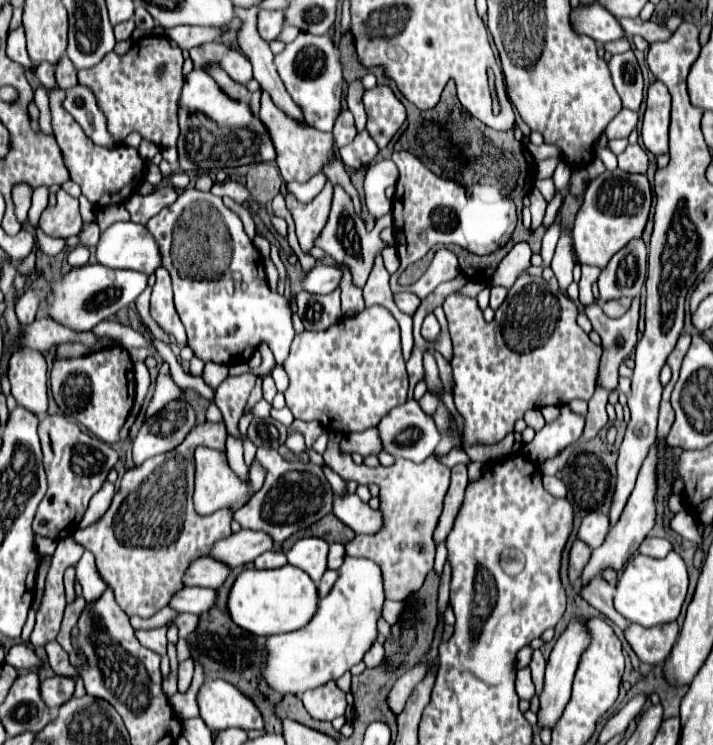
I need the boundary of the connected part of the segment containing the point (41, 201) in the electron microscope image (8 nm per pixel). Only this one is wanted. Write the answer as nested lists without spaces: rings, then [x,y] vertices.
[[[41,186],[33,191],[31,207],[28,212],[29,226],[35,228],[38,224],[42,211],[47,207],[49,188]]]

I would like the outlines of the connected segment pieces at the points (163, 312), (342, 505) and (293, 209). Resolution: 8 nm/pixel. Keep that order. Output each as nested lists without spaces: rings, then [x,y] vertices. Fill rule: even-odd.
[[[164,267],[156,269],[156,285],[152,289],[152,299],[150,299],[150,315],[152,319],[168,333],[172,335],[180,345],[186,345],[186,331],[182,321],[178,319],[178,313],[172,303],[172,283],[170,275]]]
[[[356,493],[334,495],[332,513],[346,523],[354,533],[376,533],[382,527],[382,513],[378,509],[370,509],[368,503],[360,501]]]
[[[330,181],[310,203],[300,203],[292,193],[286,191],[286,207],[294,217],[296,235],[298,235],[298,241],[300,241],[300,247],[304,253],[310,253],[316,237],[322,233],[322,229],[328,221],[330,205],[332,205]]]

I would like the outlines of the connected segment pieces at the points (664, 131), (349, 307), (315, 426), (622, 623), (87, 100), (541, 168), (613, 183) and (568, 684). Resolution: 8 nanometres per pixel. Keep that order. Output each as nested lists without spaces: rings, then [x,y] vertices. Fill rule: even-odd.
[[[654,81],[646,93],[646,113],[644,113],[644,147],[662,155],[668,153],[668,125],[670,125],[670,93],[660,83]]]
[[[340,267],[342,279],[340,279],[340,289],[342,289],[342,315],[352,317],[364,309],[364,299],[362,299],[362,289],[354,287],[350,281],[350,271],[346,267]]]
[[[294,421],[292,427],[294,427],[294,429],[300,429],[300,431],[304,433],[304,437],[306,437],[306,447],[308,447],[308,449],[310,449],[310,447],[314,445],[314,441],[324,433],[324,427],[322,427],[320,423],[316,423],[316,421],[312,421],[312,423]]]
[[[592,579],[592,581],[588,581],[586,585],[580,585],[580,587],[578,587],[578,595],[580,595],[584,601],[588,601],[592,607],[596,607],[596,609],[598,609],[604,617],[608,617],[612,623],[616,623],[618,627],[624,629],[624,627],[628,625],[628,621],[622,619],[622,617],[616,613],[614,605],[612,605],[614,587],[612,587],[610,583],[602,581],[602,579]]]
[[[76,85],[68,89],[64,109],[76,119],[76,123],[84,129],[90,141],[102,147],[116,147],[114,137],[108,133],[104,113],[100,113],[100,107],[96,105],[92,89],[88,89],[86,85]]]
[[[550,157],[546,161],[536,163],[536,179],[548,179],[548,177],[552,177],[558,163],[560,163],[560,159],[556,159],[556,157]]]
[[[614,169],[604,171],[602,175],[592,179],[584,193],[584,203],[580,205],[572,227],[576,261],[580,265],[596,265],[604,269],[616,251],[620,251],[630,239],[642,235],[650,213],[650,203],[652,191],[646,175],[632,175]]]
[[[574,619],[566,631],[560,635],[560,639],[556,641],[556,647],[552,649],[552,655],[548,659],[546,665],[546,677],[544,677],[544,689],[540,693],[540,709],[538,709],[538,727],[550,727],[554,729],[554,725],[558,723],[558,719],[564,713],[566,703],[570,701],[570,689],[572,689],[572,679],[576,673],[576,665],[580,661],[580,655],[584,653],[584,649],[590,645],[590,635],[586,633],[584,621]]]

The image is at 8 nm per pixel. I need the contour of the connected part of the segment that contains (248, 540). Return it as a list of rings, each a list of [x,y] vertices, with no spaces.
[[[242,529],[238,533],[232,533],[232,537],[224,537],[216,541],[216,545],[212,545],[212,549],[208,549],[204,557],[212,557],[234,569],[234,567],[250,565],[258,555],[272,549],[276,547],[266,533]]]

